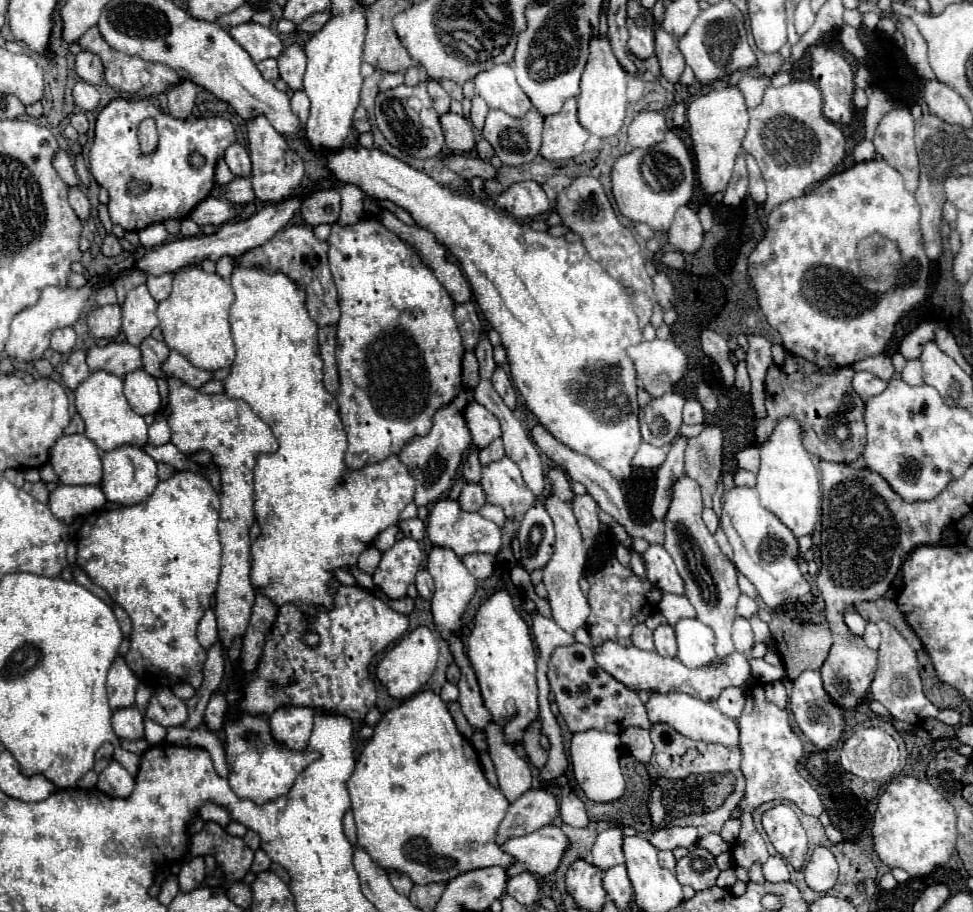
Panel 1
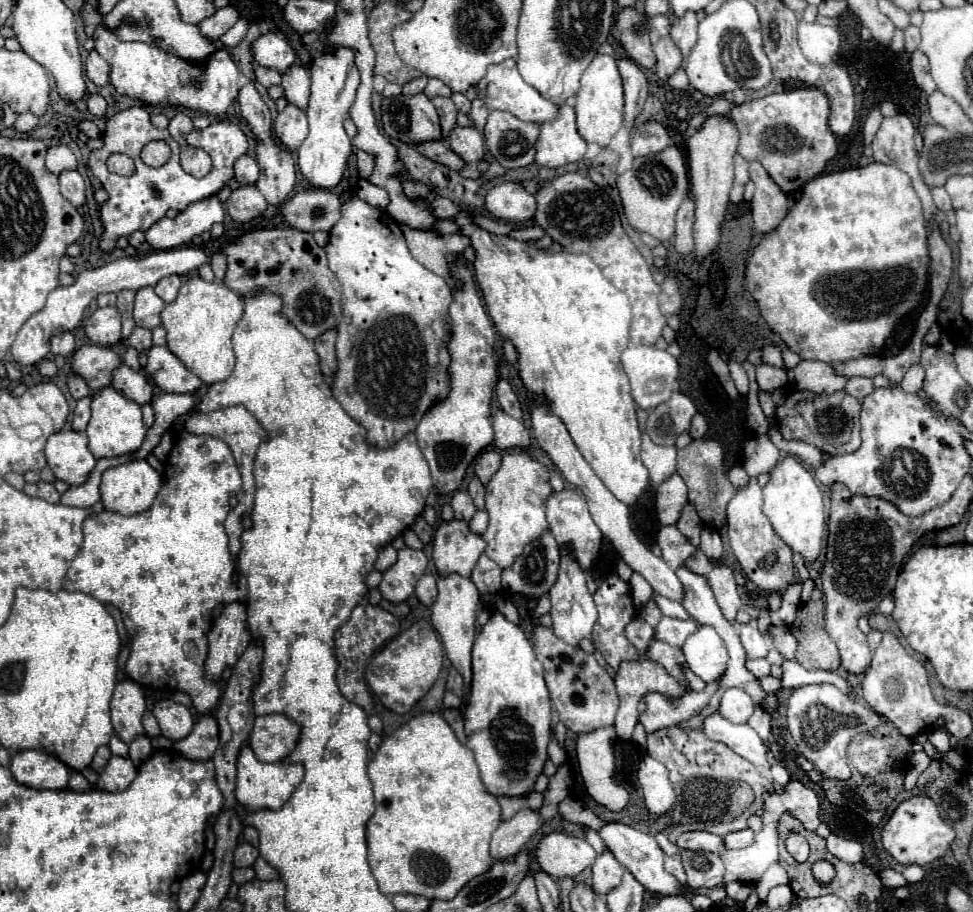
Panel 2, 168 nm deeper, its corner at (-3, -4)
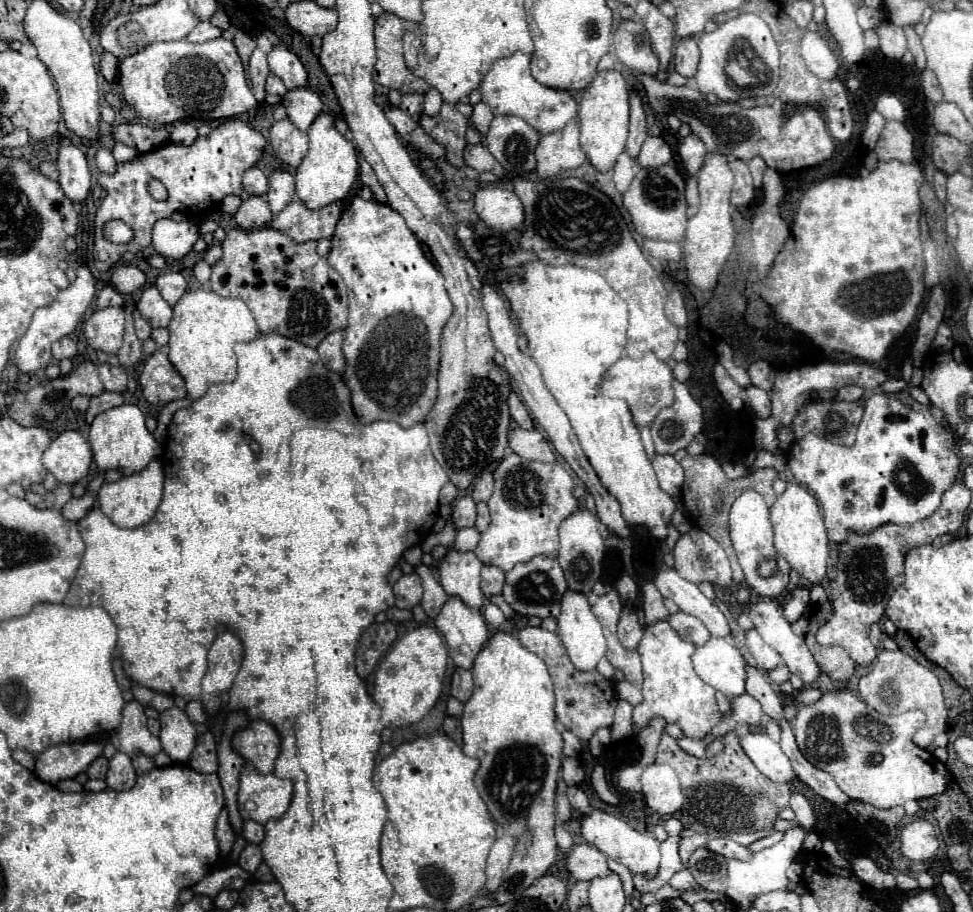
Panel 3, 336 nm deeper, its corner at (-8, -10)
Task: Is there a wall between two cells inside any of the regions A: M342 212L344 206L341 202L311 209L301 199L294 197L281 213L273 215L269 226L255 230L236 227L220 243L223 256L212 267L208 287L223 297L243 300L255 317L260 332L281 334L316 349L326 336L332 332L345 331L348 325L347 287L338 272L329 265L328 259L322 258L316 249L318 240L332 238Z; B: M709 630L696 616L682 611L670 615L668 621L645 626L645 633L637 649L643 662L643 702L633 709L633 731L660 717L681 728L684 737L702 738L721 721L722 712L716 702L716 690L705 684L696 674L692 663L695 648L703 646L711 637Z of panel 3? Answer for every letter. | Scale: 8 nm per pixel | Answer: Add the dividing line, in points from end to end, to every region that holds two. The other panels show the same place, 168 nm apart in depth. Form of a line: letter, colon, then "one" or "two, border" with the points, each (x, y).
A: two, border (269, 226), (286, 233), (295, 241), (316, 241)
B: two, border (668, 621), (670, 627), (680, 637), (689, 641), (695, 647)

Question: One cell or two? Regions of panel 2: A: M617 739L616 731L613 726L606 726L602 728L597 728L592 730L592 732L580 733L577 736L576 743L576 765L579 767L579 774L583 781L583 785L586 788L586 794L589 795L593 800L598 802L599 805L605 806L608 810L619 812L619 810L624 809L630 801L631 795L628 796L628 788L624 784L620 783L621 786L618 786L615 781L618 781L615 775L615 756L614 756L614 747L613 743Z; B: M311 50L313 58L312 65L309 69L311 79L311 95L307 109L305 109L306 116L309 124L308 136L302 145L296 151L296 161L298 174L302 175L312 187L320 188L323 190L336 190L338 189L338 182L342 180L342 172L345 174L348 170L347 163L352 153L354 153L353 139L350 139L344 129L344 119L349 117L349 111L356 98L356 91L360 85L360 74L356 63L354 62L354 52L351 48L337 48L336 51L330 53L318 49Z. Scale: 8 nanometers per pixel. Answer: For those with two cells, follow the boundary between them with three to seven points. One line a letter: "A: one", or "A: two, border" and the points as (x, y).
A: one
B: one

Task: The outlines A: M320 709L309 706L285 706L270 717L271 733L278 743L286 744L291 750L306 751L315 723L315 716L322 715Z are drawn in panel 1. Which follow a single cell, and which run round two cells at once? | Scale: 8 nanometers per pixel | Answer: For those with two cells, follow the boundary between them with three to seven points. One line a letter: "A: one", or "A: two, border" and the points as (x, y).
A: one

